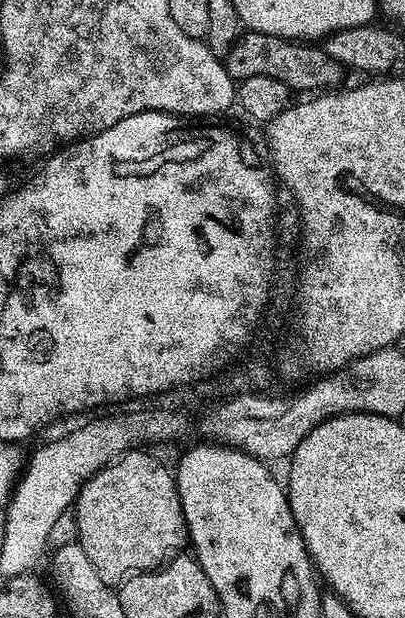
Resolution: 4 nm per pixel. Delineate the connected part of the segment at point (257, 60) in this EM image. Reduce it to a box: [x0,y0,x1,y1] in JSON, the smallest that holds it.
[224,31,343,94]

